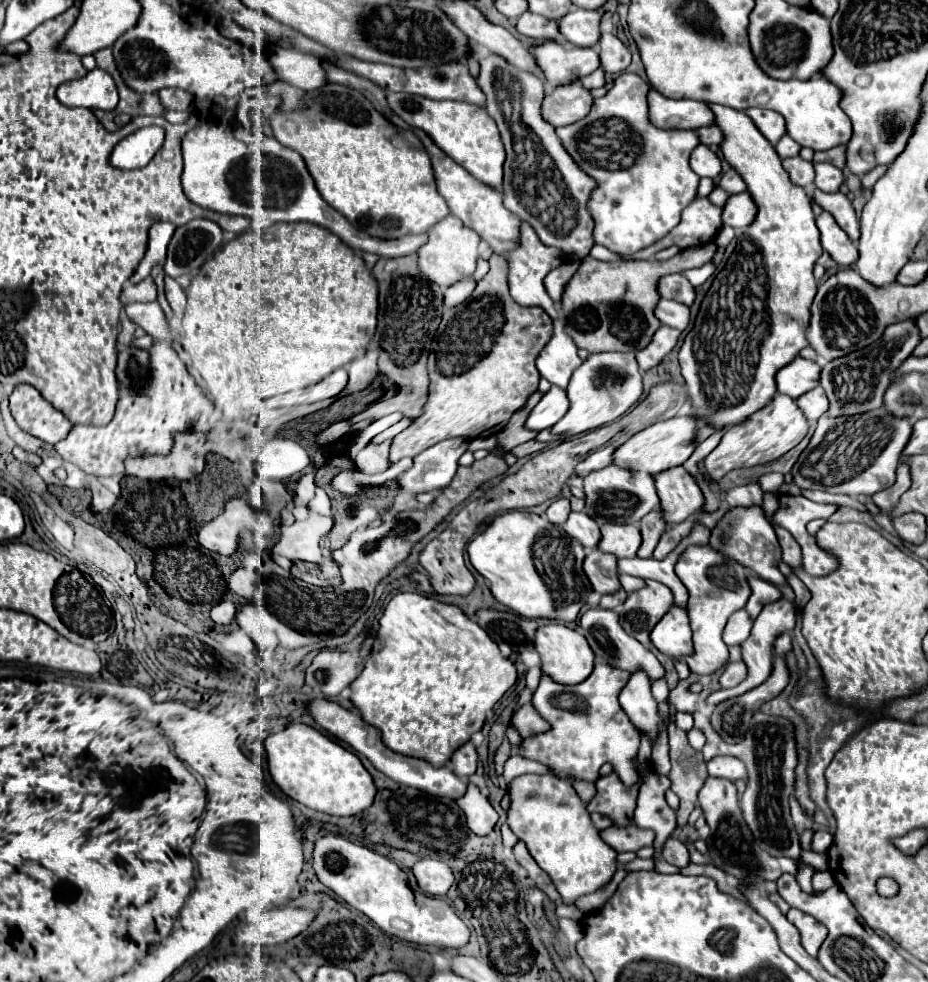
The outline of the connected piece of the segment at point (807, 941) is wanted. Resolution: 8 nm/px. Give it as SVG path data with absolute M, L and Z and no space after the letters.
M790 908L786 918L800 930L800 936L802 936L802 946L806 948L806 952L810 956L816 956L818 954L818 948L822 946L824 938L826 938L826 928L814 920L812 916L796 910L796 908Z

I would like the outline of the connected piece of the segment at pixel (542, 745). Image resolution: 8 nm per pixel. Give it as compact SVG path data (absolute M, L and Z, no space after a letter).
M606 662L596 664L594 672L576 686L562 686L544 674L532 696L532 704L550 722L552 730L524 740L522 748L512 748L512 754L542 762L562 780L580 778L594 782L600 766L608 762L626 786L634 786L638 782L634 762L640 748L640 734L618 704L618 694L628 678L628 672L612 668Z

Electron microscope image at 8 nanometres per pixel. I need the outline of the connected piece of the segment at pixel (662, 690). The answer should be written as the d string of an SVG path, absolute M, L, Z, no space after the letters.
M664 678L652 682L652 694L654 694L656 702L666 702L666 700L668 700L668 692L670 692L670 690L668 690Z

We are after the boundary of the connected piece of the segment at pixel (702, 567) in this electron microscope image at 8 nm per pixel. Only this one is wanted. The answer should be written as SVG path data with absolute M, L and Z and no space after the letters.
M688 546L676 564L676 574L690 592L688 618L692 626L694 656L684 658L694 674L712 674L728 662L728 646L722 642L722 630L732 612L744 608L750 598L746 568L730 562L712 546Z

